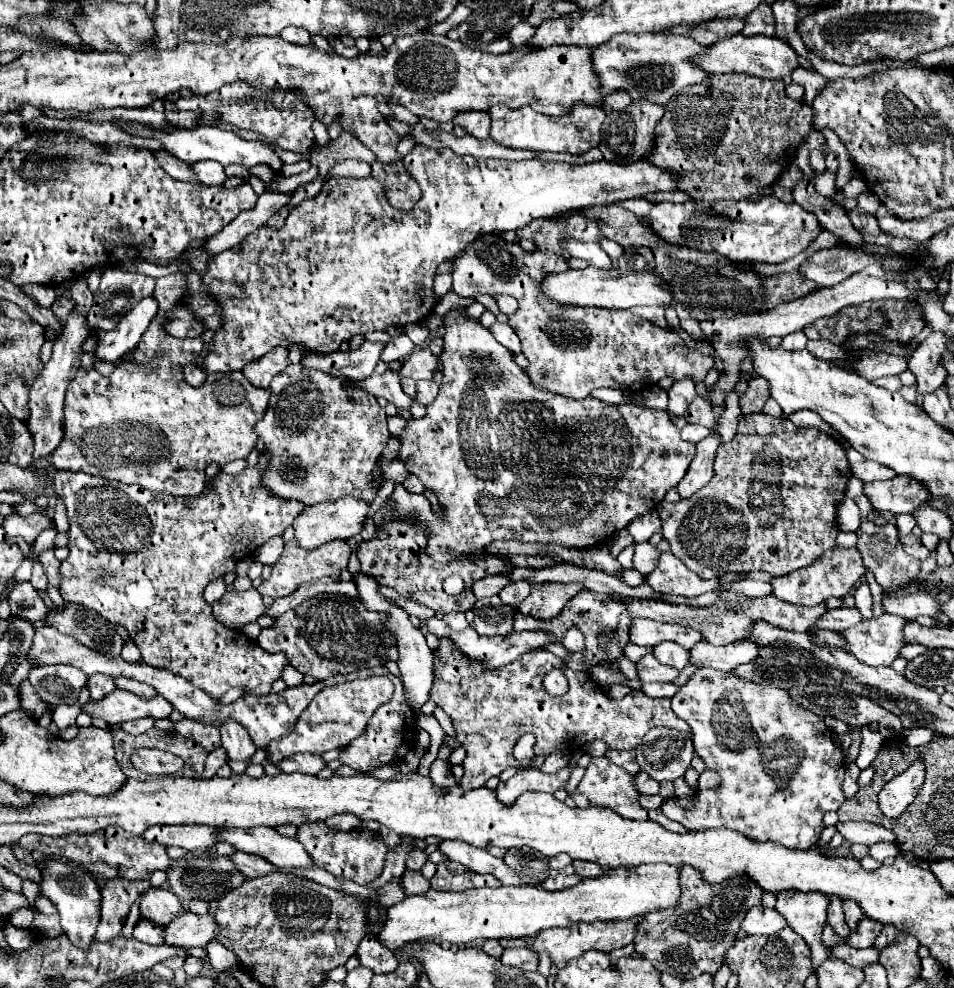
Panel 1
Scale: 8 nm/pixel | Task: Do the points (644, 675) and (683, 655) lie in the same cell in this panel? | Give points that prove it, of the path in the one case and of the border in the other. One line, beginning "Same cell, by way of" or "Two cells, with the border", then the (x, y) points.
Two cells, with the border (653, 653), (653, 656), (655, 656), (655, 658), (658, 658), (661, 664), (666, 664), (675, 667), (677, 668), (677, 670), (680, 671)

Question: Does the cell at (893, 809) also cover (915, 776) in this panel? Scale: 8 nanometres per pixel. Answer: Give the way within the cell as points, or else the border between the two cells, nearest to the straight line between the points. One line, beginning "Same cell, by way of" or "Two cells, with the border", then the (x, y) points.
Same cell, by way of (901, 791)

